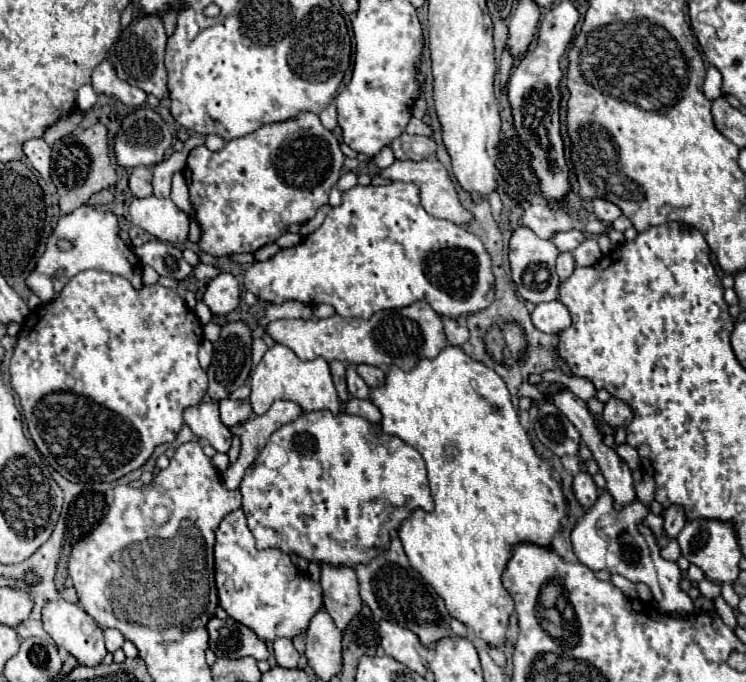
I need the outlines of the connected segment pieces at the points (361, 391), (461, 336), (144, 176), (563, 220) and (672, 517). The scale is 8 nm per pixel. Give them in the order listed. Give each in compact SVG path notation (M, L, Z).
M353 364L347 366L347 390L351 398L369 398L369 386L359 378Z
M439 314L441 322L443 322L443 332L449 340L449 344L453 346L463 346L467 340L469 340L469 330L465 326L465 322L461 320L455 320L455 318L449 318L445 314Z
M139 166L131 172L129 176L129 188L133 192L135 198L145 198L145 196L151 196L151 176L153 172L145 166Z
M531 204L523 210L523 226L531 228L539 238L551 240L557 230L565 232L571 228L581 228L581 222L571 218L565 210L553 210L547 204Z
M669 506L665 510L665 514L663 514L663 520L665 520L663 528L667 530L669 538L675 538L681 532L681 528L685 526L685 522L687 522L685 512L681 510L681 506Z

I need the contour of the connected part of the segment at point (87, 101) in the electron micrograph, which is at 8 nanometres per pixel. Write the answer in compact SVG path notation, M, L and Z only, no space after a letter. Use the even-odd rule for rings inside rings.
M83 86L81 90L79 90L79 98L77 98L77 108L81 108L81 110L89 110L89 108L93 108L97 102L97 94L93 92L93 88L91 86Z

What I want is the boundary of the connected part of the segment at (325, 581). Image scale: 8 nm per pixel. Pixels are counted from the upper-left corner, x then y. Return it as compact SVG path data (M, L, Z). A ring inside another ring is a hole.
M323 562L321 586L323 586L323 608L331 614L335 624L343 630L361 610L359 584L357 584L355 570L349 566L329 566Z

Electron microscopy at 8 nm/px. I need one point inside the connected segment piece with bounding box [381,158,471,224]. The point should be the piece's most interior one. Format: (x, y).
(439, 198)

